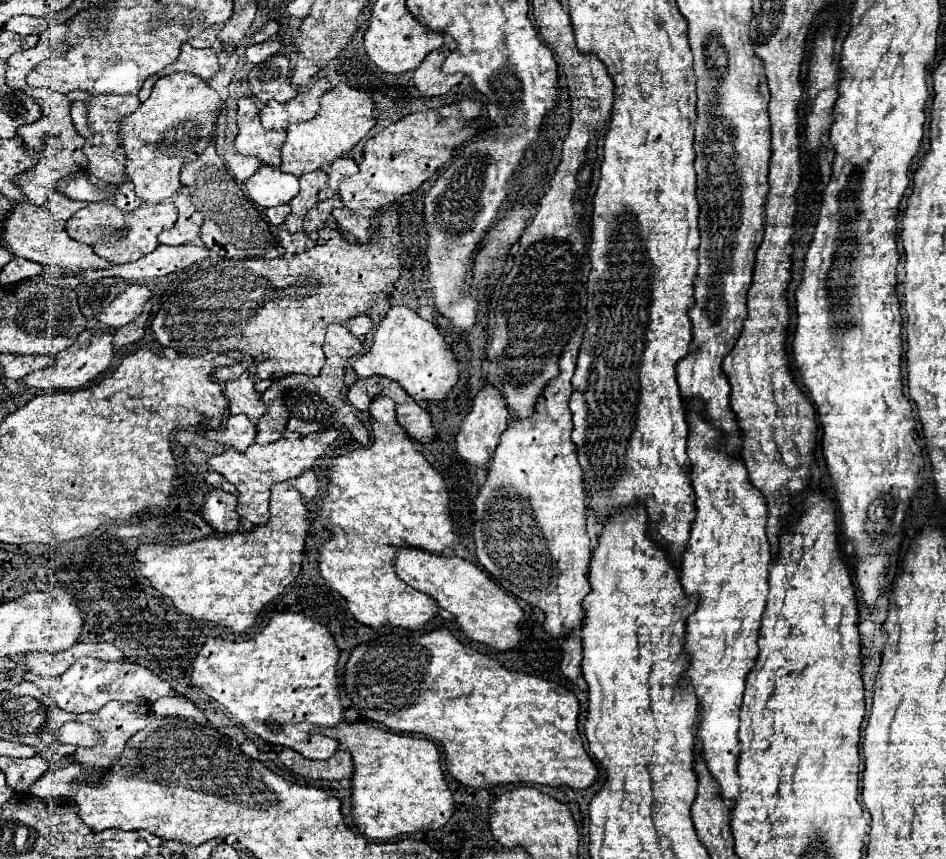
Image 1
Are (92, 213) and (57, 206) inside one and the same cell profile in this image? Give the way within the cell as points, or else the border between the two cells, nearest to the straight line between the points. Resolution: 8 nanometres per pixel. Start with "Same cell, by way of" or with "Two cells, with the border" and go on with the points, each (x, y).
Two cells, with the border (86, 203), (84, 208), (81, 208), (71, 219), (68, 219), (66, 231), (71, 238), (91, 245), (95, 253)

